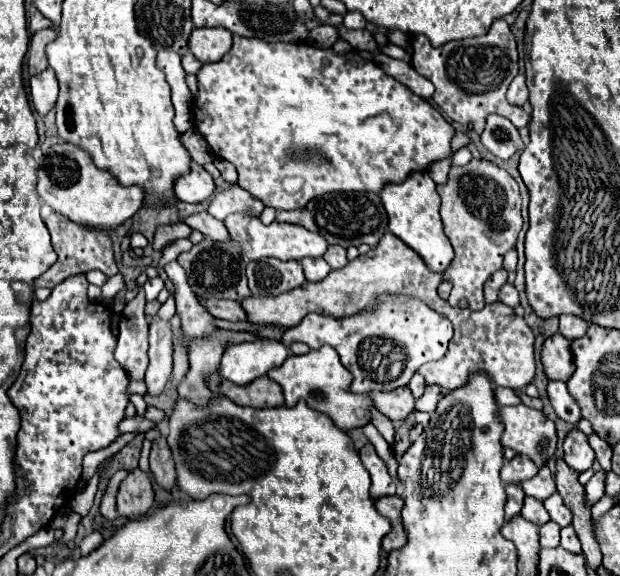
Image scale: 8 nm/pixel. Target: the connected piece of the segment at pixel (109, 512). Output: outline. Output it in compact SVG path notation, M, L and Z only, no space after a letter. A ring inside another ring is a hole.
M116 471L106 485L106 491L104 491L102 501L100 501L100 513L106 519L116 519L118 517L118 513L116 513L116 491L118 491L118 485L124 477L126 477L126 471Z

